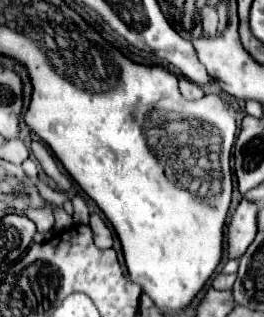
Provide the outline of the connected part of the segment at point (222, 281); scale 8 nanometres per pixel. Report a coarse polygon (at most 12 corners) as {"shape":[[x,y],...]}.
{"shape":[[217,273],[211,287],[231,289],[235,275]]}

